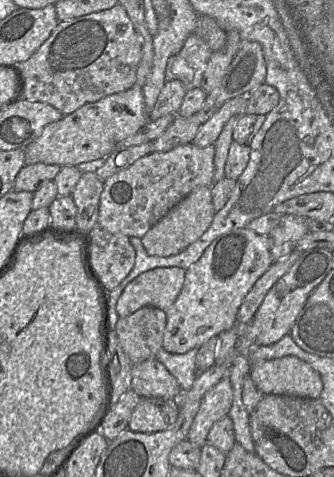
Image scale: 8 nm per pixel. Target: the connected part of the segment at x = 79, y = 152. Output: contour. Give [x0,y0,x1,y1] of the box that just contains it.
[25,88,150,166]

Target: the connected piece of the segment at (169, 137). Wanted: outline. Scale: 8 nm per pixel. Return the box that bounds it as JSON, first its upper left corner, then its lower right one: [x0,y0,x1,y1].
[151,113,200,152]

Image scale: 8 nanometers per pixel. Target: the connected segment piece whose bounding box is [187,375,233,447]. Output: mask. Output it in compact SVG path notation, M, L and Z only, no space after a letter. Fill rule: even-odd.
M226 375L204 394L187 439L200 447L204 446L213 424L229 415L232 401L232 385Z

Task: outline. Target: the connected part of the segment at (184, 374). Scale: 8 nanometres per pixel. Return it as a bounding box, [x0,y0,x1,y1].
[155,347,199,393]

